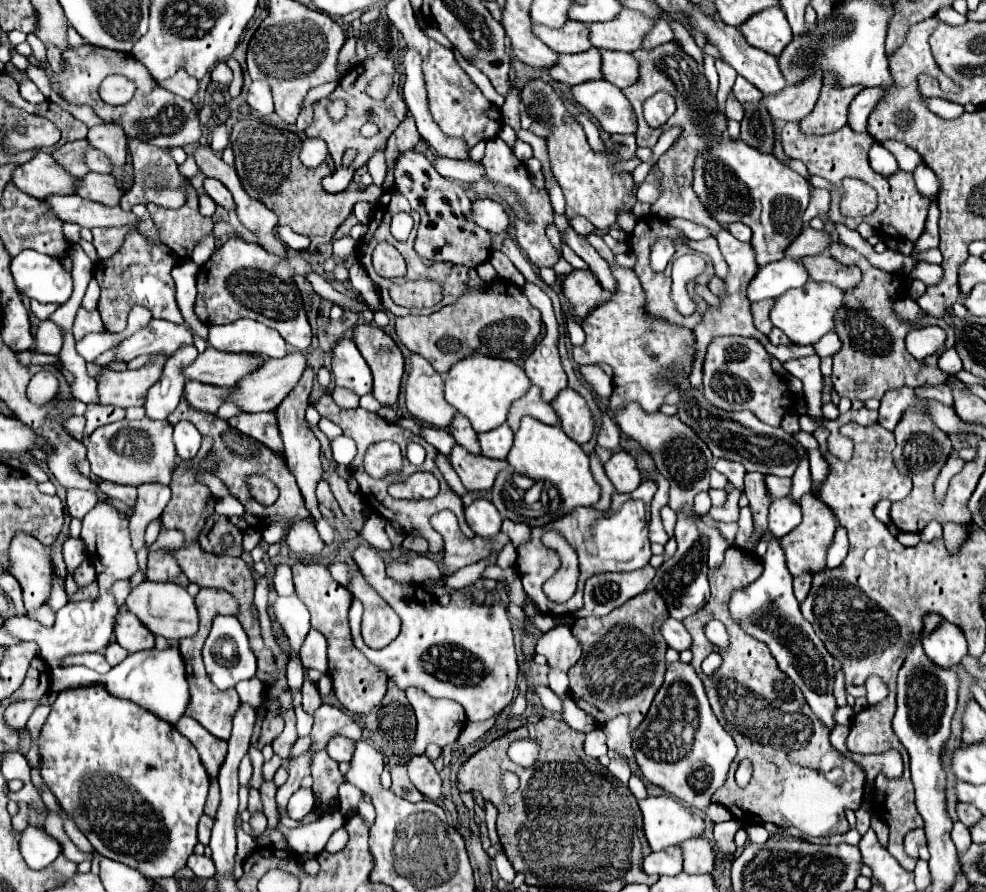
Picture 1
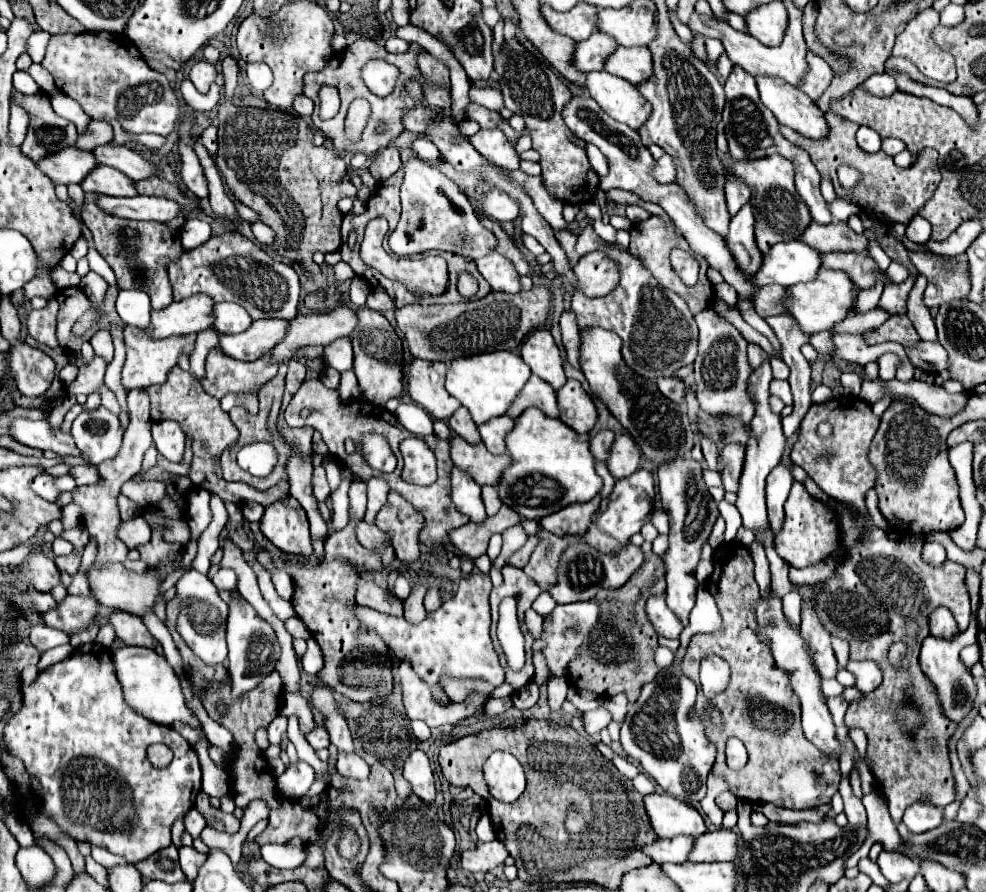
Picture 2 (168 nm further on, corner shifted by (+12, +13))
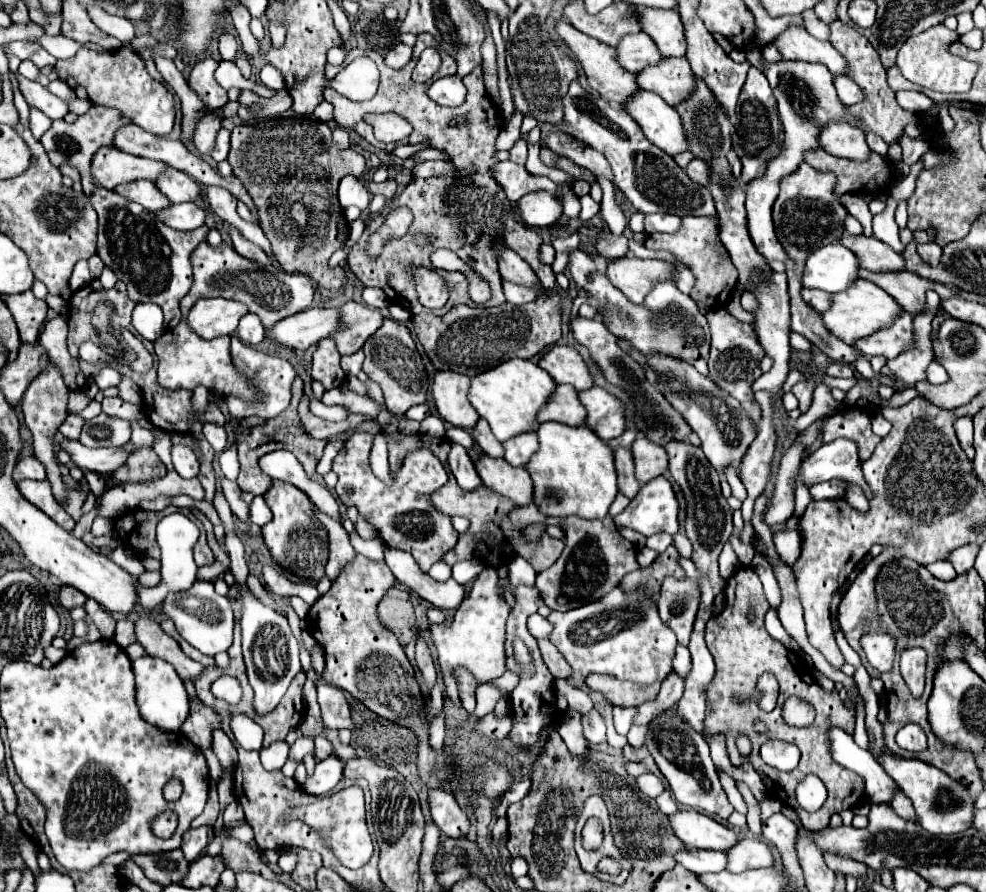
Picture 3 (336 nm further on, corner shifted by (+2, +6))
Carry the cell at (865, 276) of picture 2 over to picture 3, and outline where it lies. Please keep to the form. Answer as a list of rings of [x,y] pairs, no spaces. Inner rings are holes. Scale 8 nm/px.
[[[860,269],[860,279],[872,281],[874,285],[882,287],[890,297],[894,297],[894,301],[910,313],[920,313],[926,305],[924,293],[928,289],[934,289],[942,299],[948,299],[952,295],[956,295],[948,285],[942,283],[934,283],[928,279],[922,279],[914,273],[908,271],[892,271],[892,273],[872,273],[866,269]]]

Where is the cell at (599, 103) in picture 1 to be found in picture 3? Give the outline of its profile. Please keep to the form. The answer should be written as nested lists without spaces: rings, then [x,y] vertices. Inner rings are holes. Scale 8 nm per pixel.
[[[638,89],[624,103],[624,109],[640,125],[650,143],[668,155],[686,151],[686,135],[682,131],[680,115],[660,95]]]

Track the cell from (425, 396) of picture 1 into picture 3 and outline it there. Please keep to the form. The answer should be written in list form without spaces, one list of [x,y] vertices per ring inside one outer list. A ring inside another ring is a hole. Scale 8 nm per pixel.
[[[438,371],[434,375],[432,399],[440,417],[454,427],[472,429],[480,415],[466,399],[470,377],[454,371]]]

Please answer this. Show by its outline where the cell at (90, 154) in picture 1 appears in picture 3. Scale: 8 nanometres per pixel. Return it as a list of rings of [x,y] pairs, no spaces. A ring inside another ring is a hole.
[[[166,167],[166,171],[158,175],[154,183],[172,203],[194,201],[200,197],[200,185],[190,175],[176,171],[174,167]]]

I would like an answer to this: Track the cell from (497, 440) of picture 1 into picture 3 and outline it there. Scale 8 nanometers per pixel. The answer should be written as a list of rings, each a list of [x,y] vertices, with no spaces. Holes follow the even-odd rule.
[[[534,431],[526,435],[516,435],[514,439],[508,439],[504,445],[504,459],[510,465],[526,465],[530,455],[538,449],[538,437]]]

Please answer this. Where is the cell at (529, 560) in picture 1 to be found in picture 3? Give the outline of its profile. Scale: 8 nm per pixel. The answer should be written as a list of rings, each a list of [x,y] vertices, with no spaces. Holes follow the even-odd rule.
[[[656,477],[656,479],[648,481],[646,485],[642,485],[638,495],[630,501],[630,505],[620,515],[614,517],[614,523],[618,529],[628,527],[628,529],[634,529],[636,533],[642,533],[646,537],[660,533],[660,531],[674,535],[678,531],[678,501],[672,491],[670,481],[666,477]]]

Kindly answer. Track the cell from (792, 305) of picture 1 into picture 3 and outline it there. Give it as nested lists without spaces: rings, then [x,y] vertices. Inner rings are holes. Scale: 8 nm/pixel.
[[[858,279],[854,287],[848,287],[846,291],[832,295],[830,309],[822,313],[822,321],[830,333],[838,335],[838,339],[842,339],[844,343],[854,345],[858,339],[888,325],[894,317],[900,315],[900,311],[902,307],[898,307],[898,303],[894,303],[894,299],[886,291],[882,291],[880,287],[876,287],[866,279]]]

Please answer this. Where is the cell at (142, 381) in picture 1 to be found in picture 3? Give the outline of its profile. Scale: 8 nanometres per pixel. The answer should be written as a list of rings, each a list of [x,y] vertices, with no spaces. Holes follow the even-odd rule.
[[[180,321],[173,329],[166,329],[163,335],[154,341],[154,351],[158,355],[158,383],[166,389],[194,389],[198,385],[214,387],[224,395],[238,395],[246,401],[256,401],[260,393],[254,385],[240,375],[230,359],[230,337],[202,339],[194,335],[184,321]]]

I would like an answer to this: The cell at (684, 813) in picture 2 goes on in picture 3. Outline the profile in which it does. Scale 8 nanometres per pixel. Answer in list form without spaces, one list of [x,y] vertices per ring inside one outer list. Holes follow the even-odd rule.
[[[694,809],[676,811],[668,815],[668,819],[674,835],[678,835],[686,847],[726,851],[738,843],[738,835],[732,829]]]

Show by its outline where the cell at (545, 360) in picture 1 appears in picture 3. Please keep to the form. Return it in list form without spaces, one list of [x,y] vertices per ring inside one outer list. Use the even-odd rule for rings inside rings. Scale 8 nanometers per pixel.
[[[554,345],[550,347],[538,361],[538,365],[548,371],[556,385],[568,383],[576,391],[584,391],[592,387],[592,377],[588,373],[586,363],[582,361],[580,353],[568,345]]]

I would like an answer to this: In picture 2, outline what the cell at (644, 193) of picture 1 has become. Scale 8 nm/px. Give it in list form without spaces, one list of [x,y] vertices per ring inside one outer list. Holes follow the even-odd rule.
[[[664,154],[658,162],[656,162],[656,168],[654,168],[654,174],[656,180],[660,180],[660,184],[668,184],[668,182],[674,182],[676,180],[676,164],[672,160],[672,156]]]

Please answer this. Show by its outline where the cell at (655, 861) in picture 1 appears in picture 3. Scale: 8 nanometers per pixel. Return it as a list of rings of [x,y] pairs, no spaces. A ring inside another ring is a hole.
[[[684,847],[674,855],[676,863],[686,867],[688,871],[700,875],[700,873],[716,873],[726,867],[726,855],[722,851],[698,851]]]

